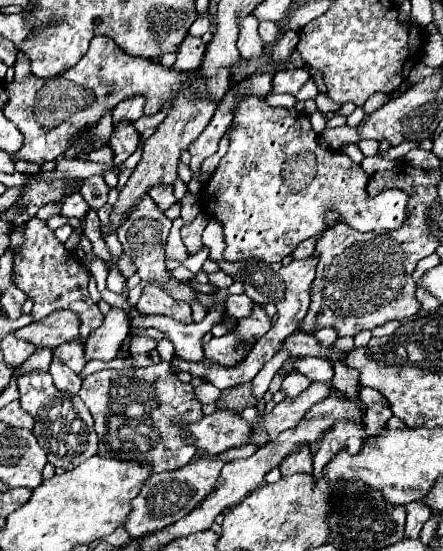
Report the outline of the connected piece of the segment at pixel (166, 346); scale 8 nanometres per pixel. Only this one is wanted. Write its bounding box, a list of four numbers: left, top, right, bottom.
[156,338,175,362]

